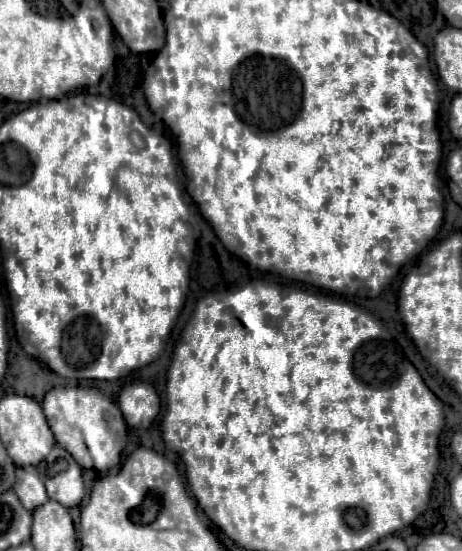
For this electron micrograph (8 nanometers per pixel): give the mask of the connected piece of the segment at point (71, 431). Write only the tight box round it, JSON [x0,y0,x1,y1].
[41,385,127,472]

